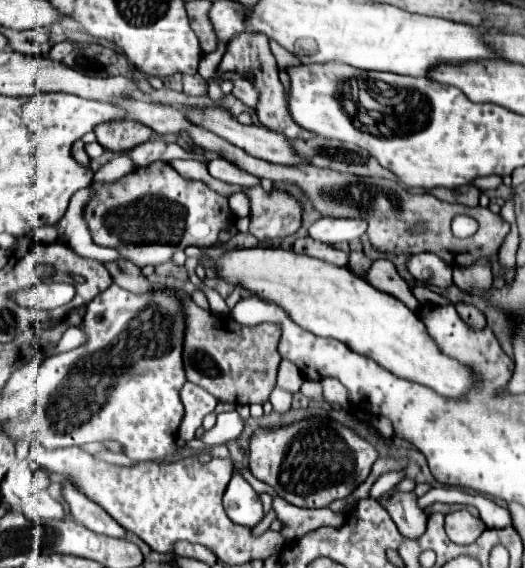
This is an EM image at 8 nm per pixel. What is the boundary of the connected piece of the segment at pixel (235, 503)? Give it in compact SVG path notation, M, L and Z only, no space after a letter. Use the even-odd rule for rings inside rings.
M234 473L232 481L228 483L226 493L222 497L222 505L226 509L226 515L238 525L254 527L264 517L260 497L238 473Z

